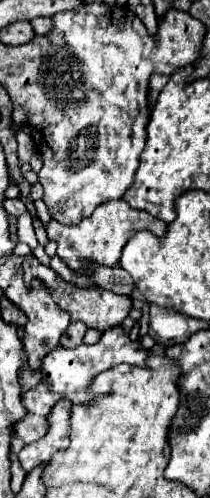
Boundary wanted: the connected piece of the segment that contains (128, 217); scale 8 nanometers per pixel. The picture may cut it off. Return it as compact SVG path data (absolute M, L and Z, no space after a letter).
M118 199L118 201L106 201L104 205L98 205L94 209L94 213L90 217L86 217L84 221L80 221L78 225L64 225L64 223L58 223L58 221L52 219L46 225L46 231L48 231L48 239L58 243L58 257L68 267L72 267L76 273L86 273L86 261L96 261L100 265L114 267L118 263L118 259L120 259L120 253L122 253L126 241L136 231L148 229L154 235L162 237L166 233L166 227L168 225L164 221L152 217L150 213L132 209L128 205L128 201Z

